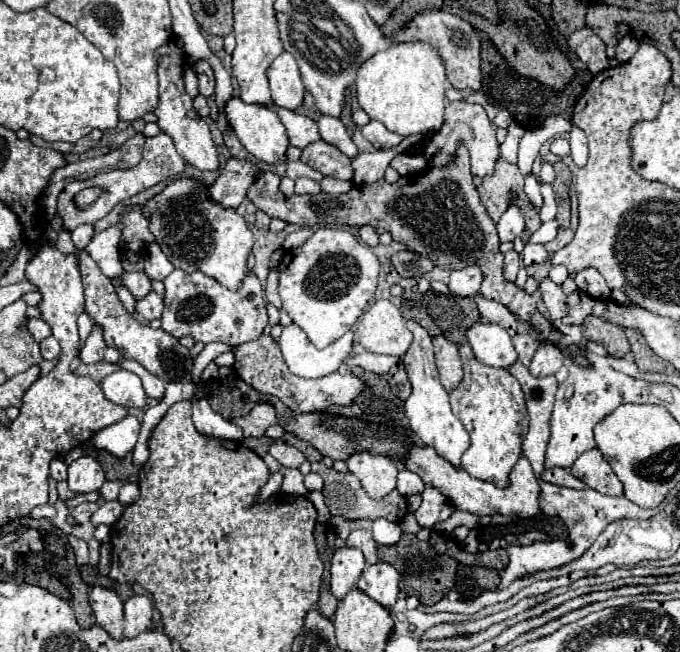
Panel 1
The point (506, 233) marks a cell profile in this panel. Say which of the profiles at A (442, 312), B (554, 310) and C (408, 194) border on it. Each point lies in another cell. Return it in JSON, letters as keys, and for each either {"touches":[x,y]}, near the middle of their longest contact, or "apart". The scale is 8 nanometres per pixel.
{"A":"apart","B":"apart","C":{"touches":[497,233]}}

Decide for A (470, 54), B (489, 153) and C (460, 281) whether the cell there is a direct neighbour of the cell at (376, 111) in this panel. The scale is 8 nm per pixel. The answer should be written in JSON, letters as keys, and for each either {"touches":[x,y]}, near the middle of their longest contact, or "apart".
{"A":{"touches":[433,47]},"B":{"touches":[442,123]},"C":"apart"}

